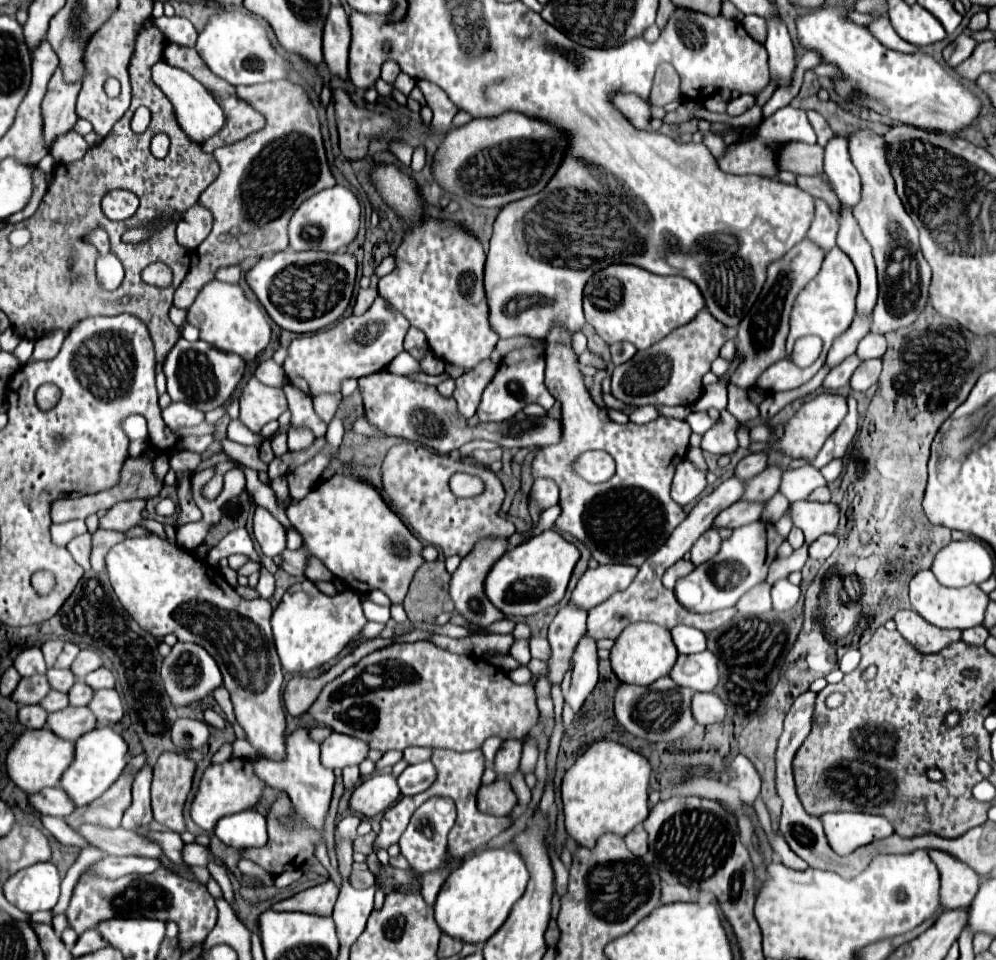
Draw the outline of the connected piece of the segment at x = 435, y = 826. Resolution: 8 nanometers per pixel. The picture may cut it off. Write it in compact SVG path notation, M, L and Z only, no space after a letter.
M429 798L425 804L421 804L403 832L399 844L401 854L407 858L407 862L423 876L429 870L441 868L447 862L447 834L455 822L455 804L451 798Z

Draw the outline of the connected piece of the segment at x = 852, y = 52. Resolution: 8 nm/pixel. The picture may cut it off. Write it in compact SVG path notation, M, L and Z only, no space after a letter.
M819 8L797 20L799 42L807 50L817 50L823 62L837 64L843 80L835 80L837 94L867 106L891 120L911 124L921 130L955 134L979 116L979 98L949 76L929 54L903 54L885 48L867 28L843 18L843 8Z

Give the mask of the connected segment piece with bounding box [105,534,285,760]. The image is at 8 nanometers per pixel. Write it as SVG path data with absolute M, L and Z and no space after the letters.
M157 534L143 538L127 538L125 542L109 550L105 560L111 586L129 616L153 636L175 634L181 642L195 642L203 646L219 664L219 670L223 674L223 686L231 694L237 722L243 726L247 740L257 748L263 758L281 760L285 756L285 714L281 708L283 670L273 644L273 608L269 606L269 602L263 598L251 602L243 600L211 564L195 560L193 554L171 546Z

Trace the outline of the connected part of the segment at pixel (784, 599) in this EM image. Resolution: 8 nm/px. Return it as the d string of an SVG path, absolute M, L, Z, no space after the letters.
M777 580L771 588L771 598L773 598L773 608L777 612L785 612L785 610L791 610L797 600L801 596L801 590L799 586L793 586L789 580Z

